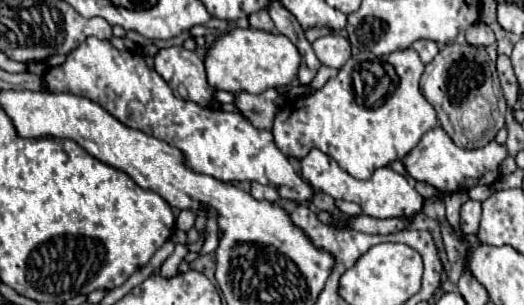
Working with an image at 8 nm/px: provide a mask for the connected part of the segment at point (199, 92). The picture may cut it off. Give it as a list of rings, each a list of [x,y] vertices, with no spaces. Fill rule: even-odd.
[[[183,45],[159,49],[155,55],[155,69],[165,79],[173,93],[181,99],[195,101],[201,107],[213,99],[213,89],[207,85],[203,61],[195,51],[187,51]]]

